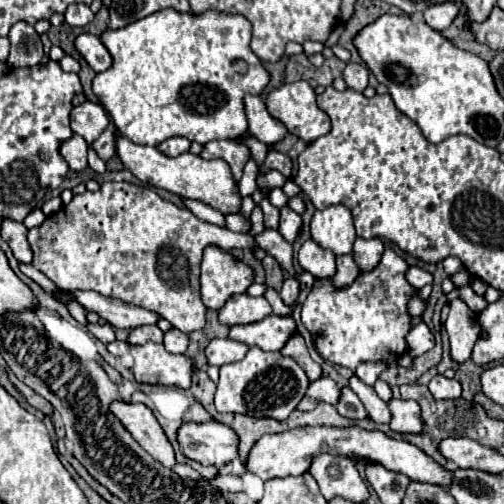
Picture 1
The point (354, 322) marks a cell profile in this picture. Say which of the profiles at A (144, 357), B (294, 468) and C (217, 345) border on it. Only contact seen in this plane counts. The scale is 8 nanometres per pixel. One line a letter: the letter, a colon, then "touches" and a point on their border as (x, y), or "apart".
A: apart
B: apart
C: apart

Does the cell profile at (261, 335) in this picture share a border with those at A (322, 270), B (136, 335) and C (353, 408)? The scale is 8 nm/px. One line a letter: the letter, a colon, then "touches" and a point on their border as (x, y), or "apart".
A: apart
B: apart
C: apart

